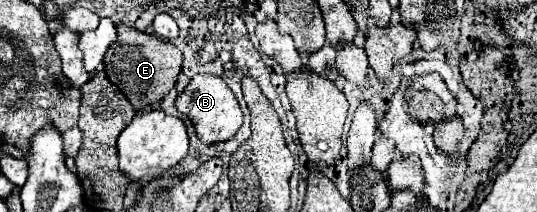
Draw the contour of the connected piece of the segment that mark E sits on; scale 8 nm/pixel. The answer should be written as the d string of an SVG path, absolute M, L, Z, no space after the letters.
M118 25L118 39L112 43L104 57L104 71L108 79L128 97L136 111L158 103L176 85L178 73L182 69L182 51L170 43L156 39L156 35L146 35L138 29Z

